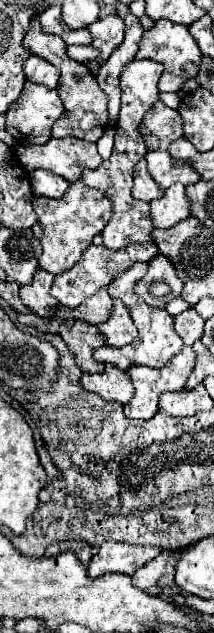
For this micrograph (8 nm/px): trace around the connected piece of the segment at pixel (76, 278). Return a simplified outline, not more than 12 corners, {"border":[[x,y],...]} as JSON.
{"border":[[150,241],[126,249],[90,245],[80,261],[54,277],[52,295],[78,307],[138,261]]}

